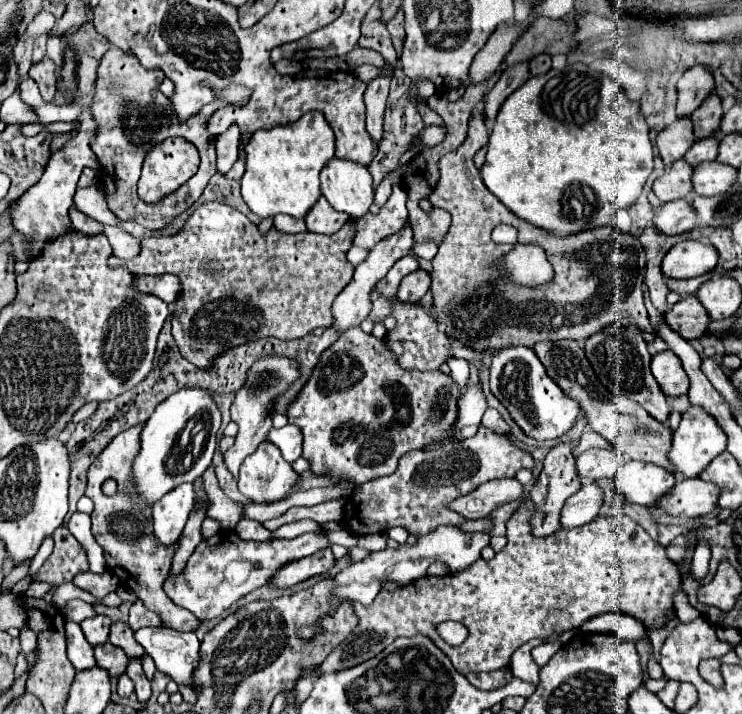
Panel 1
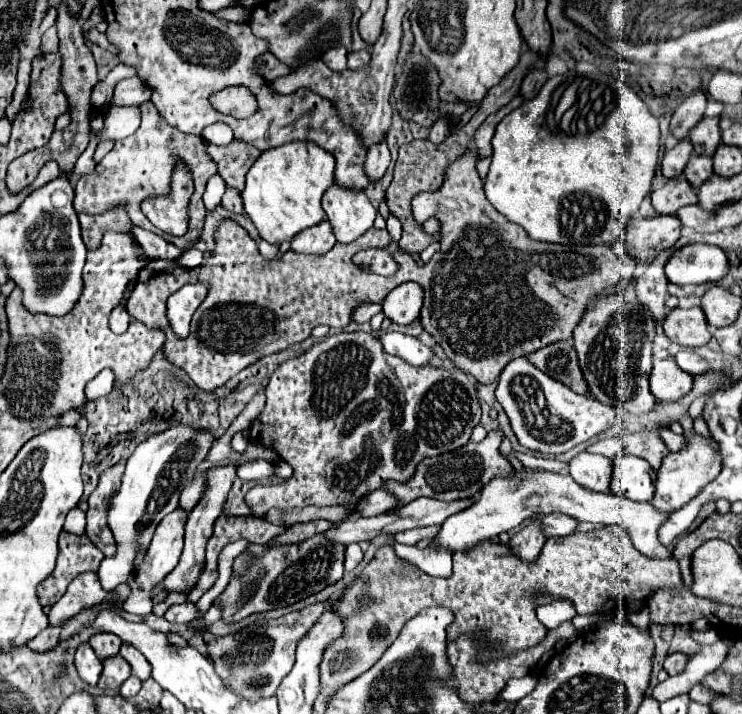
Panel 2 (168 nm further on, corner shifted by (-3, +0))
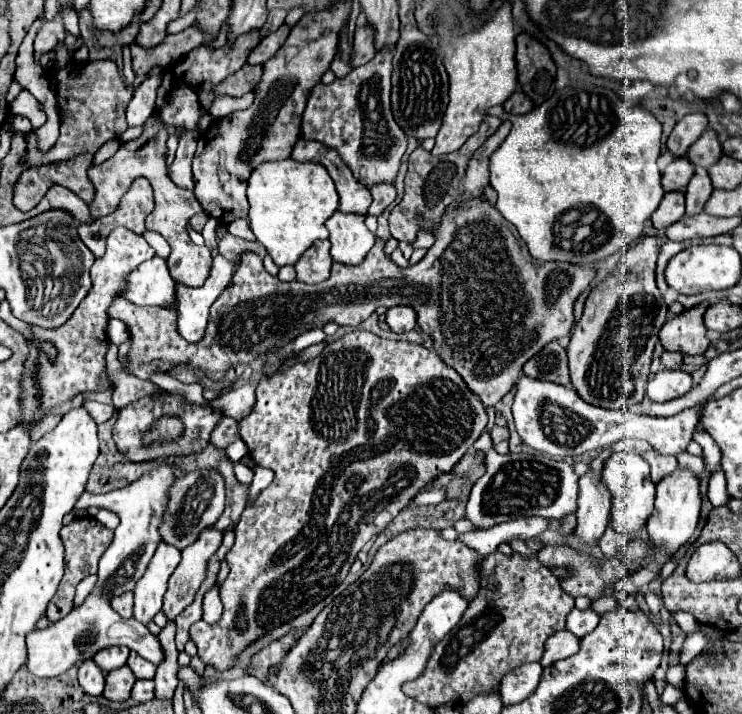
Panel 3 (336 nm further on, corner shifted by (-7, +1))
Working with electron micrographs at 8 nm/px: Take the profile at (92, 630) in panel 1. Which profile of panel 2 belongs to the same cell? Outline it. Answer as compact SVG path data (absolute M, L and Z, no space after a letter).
M95 633L91 639L89 639L89 645L93 647L93 651L97 653L99 659L107 659L107 657L113 657L119 653L119 645L121 645L121 639L117 635L107 635L107 633Z

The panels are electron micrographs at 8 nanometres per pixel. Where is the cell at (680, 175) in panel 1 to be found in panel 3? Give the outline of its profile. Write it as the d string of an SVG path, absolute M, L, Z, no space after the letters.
M669 192L669 194L665 194L659 208L651 216L651 222L653 222L653 228L665 230L667 226L675 224L683 216L685 216L685 194L683 192Z

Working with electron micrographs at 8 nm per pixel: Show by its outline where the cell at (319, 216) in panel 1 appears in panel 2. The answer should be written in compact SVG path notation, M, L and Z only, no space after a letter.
M323 219L323 223L315 225L315 227L309 227L309 229L301 231L299 235L295 235L295 239L291 239L291 249L293 251L309 253L309 255L323 255L333 245L335 245L335 235L333 235L331 225L327 223L327 219Z

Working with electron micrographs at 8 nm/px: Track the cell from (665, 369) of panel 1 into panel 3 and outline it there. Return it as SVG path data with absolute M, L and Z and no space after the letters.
M661 370L649 380L647 396L653 402L667 402L691 390L691 374L685 370Z

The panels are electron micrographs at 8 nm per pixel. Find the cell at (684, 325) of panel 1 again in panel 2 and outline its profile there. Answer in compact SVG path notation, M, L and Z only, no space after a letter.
M701 307L673 309L663 321L663 329L671 341L683 347L699 347L711 339L711 331Z

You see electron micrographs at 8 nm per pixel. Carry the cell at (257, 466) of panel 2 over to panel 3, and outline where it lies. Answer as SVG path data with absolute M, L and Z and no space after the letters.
M237 462L237 464L233 466L233 472L235 472L237 482L241 482L241 484L249 484L251 478L253 478L253 470L251 470L249 466L241 464L241 462Z

